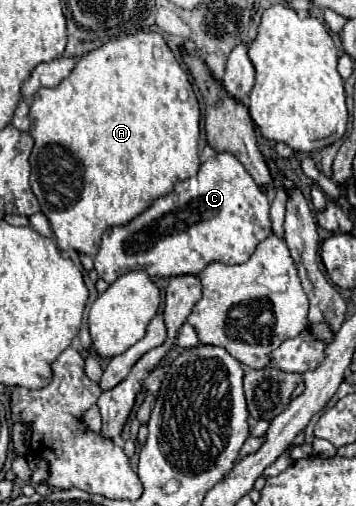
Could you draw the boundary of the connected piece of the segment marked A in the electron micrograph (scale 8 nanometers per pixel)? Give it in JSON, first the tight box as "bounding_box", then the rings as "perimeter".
{"bounding_box":[31,31,199,255],"perimeter":[[[137,31],[121,39],[111,39],[105,45],[89,51],[83,59],[79,59],[71,75],[63,79],[55,89],[39,89],[33,95],[33,103],[31,103],[31,129],[33,129],[31,137],[35,139],[35,147],[31,151],[31,187],[41,205],[43,215],[51,223],[59,249],[75,249],[79,253],[95,255],[99,251],[99,239],[105,233],[105,229],[129,223],[135,215],[143,213],[155,199],[171,193],[177,181],[189,179],[199,171],[199,153],[197,153],[199,103],[187,79],[187,73],[181,69],[181,65],[175,59],[175,53],[169,49],[165,39],[155,31]]]}

